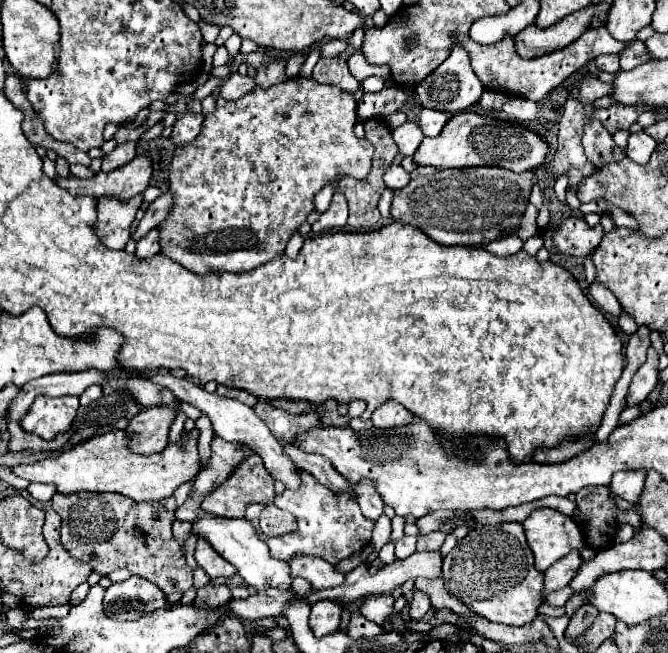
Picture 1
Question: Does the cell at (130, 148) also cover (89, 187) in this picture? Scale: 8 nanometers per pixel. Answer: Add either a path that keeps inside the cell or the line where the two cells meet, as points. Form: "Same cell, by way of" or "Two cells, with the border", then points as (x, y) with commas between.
Two cells, with the border (102, 171), (110, 173), (112, 170), (116, 170), (116, 168), (121, 168), (128, 164), (128, 162), (131, 162), (137, 155)

